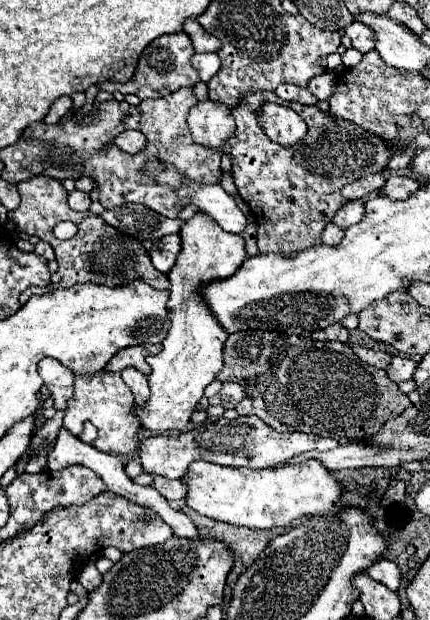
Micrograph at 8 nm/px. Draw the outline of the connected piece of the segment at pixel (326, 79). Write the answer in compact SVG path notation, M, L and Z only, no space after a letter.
M325 72L325 74L321 74L321 76L315 76L315 78L309 82L307 88L311 90L311 94L313 94L317 100L329 100L329 96L331 96L333 90L335 90L335 76L329 74L329 72Z

